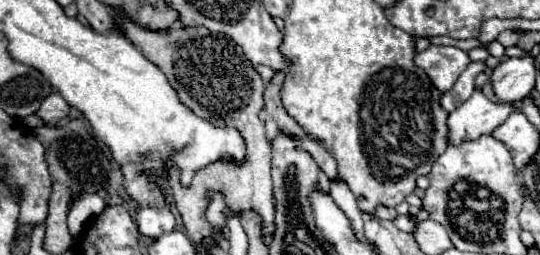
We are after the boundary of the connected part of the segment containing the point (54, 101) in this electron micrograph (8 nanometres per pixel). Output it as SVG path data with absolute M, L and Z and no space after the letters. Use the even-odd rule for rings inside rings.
M51 93L47 99L43 99L37 115L45 121L45 125L49 127L55 127L55 123L61 119L61 117L67 117L69 115L69 105L67 101L59 95L59 93Z

